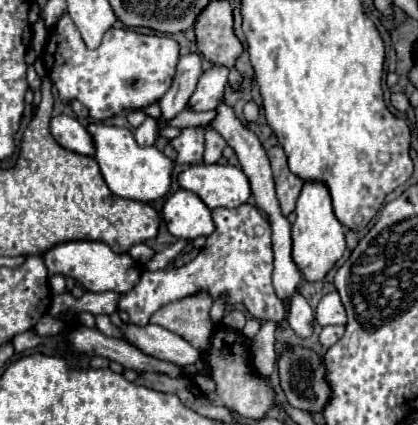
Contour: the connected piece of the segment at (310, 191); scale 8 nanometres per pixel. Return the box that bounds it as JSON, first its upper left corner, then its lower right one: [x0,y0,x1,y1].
[292,181,344,281]

